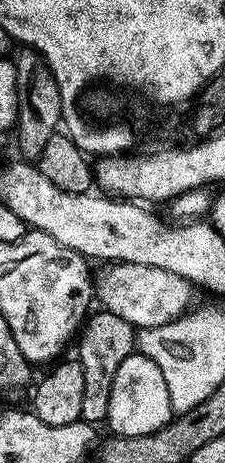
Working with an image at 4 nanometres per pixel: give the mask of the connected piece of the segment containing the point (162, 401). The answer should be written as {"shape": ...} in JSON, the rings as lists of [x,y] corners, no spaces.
{"shape":[[[138,350],[133,351],[132,355],[126,358],[126,362],[122,362],[122,366],[118,366],[118,374],[114,374],[114,382],[110,386],[110,400],[108,406],[107,427],[112,427],[111,431],[117,436],[137,436],[138,434],[154,434],[154,430],[158,430],[162,426],[166,426],[169,420],[173,419],[174,413],[170,406],[170,392],[166,390],[166,380],[162,378],[162,370],[158,370],[158,366],[154,366],[154,362],[150,358],[146,358]]]}

